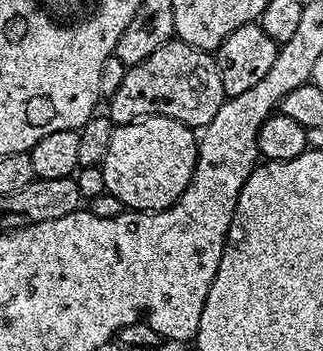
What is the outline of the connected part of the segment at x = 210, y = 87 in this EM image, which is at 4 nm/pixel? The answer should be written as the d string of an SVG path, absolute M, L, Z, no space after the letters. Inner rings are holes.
M171 40L156 48L148 60L127 69L120 88L116 88L108 100L108 117L115 126L137 122L140 118L164 116L191 128L201 128L220 112L226 99L214 54L187 42Z

